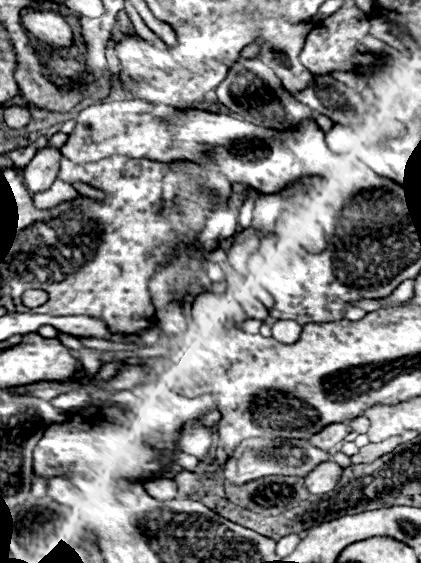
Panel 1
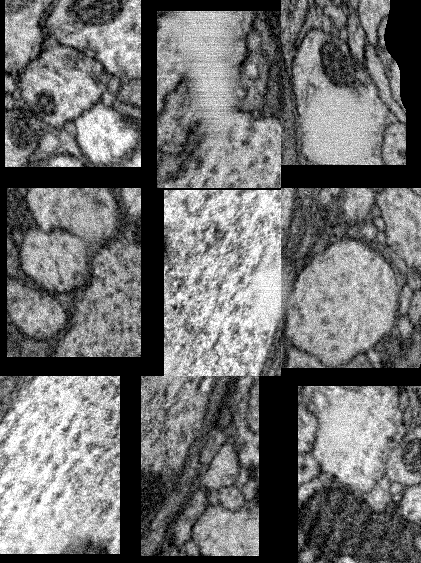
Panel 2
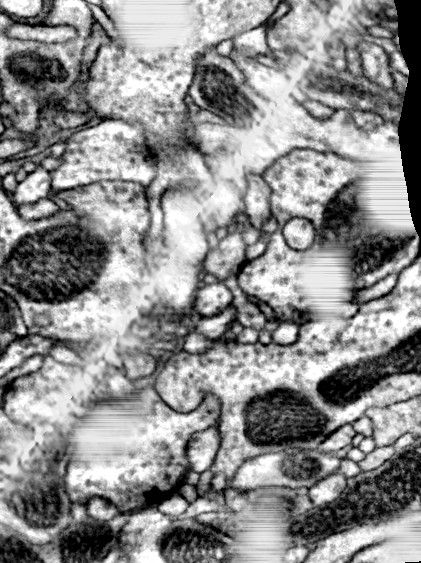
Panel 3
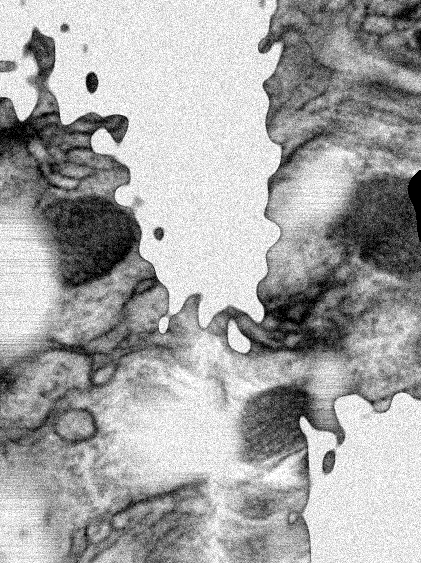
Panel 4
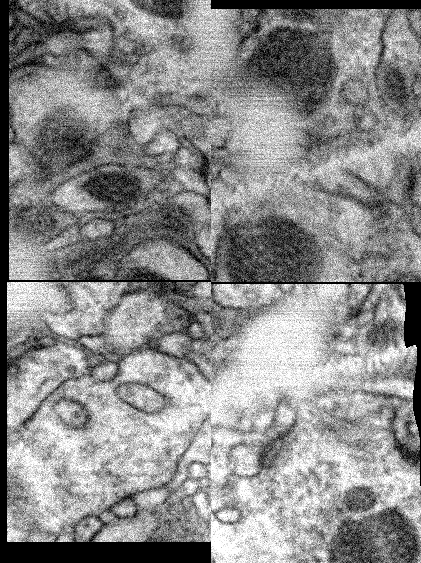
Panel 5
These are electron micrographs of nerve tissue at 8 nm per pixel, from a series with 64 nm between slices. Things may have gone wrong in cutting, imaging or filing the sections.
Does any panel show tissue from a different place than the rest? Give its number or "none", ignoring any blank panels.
2

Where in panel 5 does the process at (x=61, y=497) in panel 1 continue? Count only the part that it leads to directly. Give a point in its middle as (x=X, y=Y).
(x=86, y=529)

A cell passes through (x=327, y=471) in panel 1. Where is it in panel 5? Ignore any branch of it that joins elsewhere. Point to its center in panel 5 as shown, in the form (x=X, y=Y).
(x=94, y=231)

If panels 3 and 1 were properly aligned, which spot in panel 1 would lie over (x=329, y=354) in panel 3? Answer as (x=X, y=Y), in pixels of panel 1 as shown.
(x=333, y=352)

